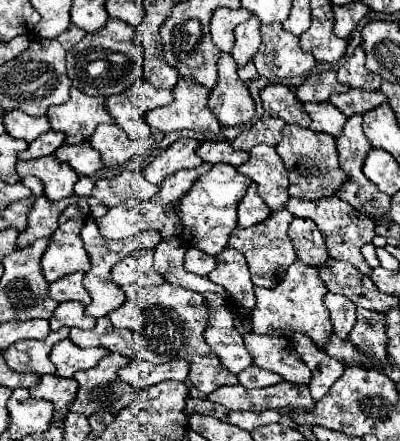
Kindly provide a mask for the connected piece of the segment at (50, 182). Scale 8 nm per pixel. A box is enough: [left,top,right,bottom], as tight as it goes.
[17,155,79,201]

